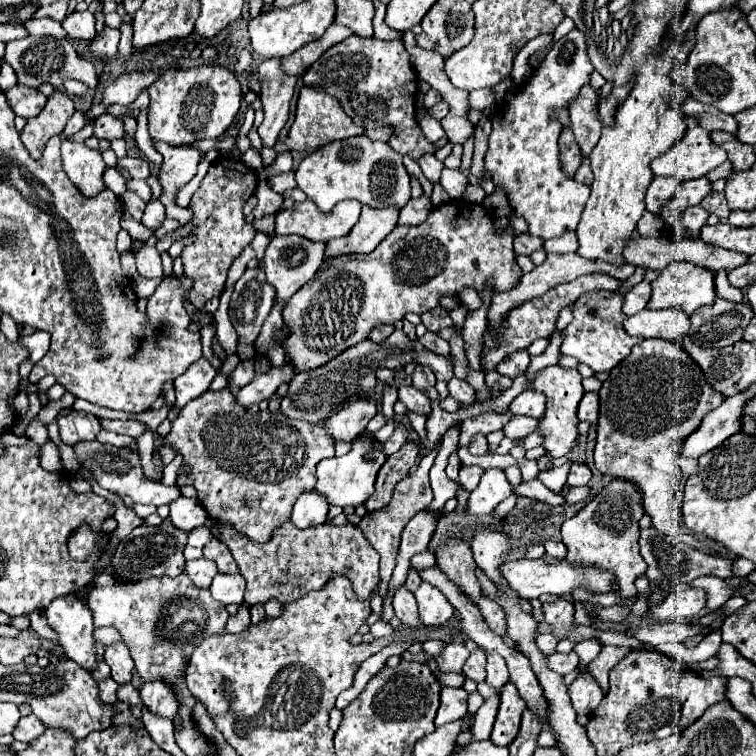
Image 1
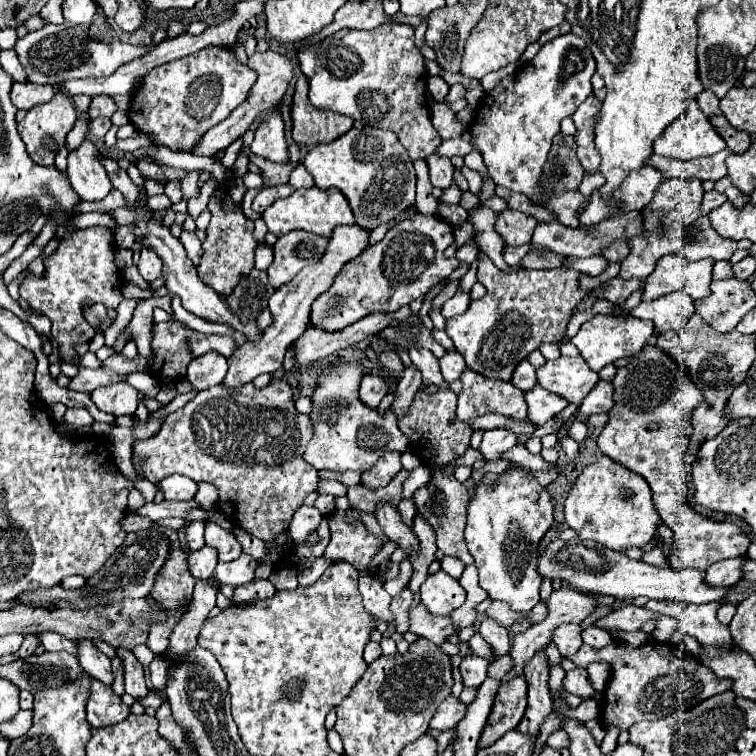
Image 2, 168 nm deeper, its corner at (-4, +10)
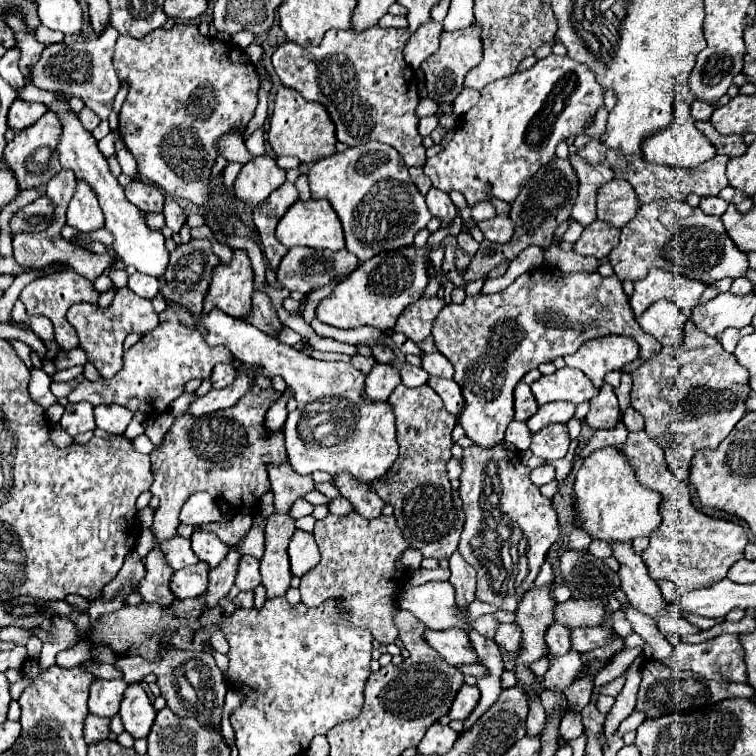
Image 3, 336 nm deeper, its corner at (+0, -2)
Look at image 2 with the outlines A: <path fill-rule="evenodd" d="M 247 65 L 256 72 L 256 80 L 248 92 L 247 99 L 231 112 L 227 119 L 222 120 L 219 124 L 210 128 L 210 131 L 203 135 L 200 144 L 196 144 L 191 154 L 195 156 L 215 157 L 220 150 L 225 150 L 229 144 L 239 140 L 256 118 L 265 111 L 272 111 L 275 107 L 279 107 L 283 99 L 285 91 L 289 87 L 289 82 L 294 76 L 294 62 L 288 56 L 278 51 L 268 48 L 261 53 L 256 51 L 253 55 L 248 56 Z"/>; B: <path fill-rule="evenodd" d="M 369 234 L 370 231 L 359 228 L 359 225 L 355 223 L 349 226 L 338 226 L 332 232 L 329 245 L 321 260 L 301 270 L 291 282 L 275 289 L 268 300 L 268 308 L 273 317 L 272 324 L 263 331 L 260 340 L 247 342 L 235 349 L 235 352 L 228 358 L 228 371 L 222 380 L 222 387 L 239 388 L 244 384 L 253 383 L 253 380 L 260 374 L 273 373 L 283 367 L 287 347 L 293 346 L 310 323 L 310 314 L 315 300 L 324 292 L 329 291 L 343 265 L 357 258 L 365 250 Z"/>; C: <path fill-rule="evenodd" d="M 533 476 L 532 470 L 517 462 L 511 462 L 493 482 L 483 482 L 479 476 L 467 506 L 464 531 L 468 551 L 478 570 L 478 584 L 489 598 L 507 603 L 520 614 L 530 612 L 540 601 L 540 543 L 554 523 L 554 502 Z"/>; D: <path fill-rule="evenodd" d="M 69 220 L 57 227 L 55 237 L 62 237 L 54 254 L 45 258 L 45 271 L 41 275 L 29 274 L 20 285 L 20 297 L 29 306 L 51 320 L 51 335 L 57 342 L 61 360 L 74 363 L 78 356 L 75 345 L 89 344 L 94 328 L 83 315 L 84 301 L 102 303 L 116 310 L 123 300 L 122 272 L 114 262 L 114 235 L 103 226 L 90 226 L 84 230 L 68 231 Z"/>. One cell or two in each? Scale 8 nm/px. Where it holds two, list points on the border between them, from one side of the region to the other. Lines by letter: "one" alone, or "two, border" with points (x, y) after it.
A: one
B: one
C: one
D: one

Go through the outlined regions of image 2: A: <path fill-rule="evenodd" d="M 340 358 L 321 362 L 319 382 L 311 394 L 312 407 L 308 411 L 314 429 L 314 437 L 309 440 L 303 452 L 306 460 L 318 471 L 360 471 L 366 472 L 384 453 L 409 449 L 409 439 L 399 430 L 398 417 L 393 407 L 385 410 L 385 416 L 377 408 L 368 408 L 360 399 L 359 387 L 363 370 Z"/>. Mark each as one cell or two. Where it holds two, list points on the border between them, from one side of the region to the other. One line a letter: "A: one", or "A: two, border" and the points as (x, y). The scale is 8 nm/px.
A: one

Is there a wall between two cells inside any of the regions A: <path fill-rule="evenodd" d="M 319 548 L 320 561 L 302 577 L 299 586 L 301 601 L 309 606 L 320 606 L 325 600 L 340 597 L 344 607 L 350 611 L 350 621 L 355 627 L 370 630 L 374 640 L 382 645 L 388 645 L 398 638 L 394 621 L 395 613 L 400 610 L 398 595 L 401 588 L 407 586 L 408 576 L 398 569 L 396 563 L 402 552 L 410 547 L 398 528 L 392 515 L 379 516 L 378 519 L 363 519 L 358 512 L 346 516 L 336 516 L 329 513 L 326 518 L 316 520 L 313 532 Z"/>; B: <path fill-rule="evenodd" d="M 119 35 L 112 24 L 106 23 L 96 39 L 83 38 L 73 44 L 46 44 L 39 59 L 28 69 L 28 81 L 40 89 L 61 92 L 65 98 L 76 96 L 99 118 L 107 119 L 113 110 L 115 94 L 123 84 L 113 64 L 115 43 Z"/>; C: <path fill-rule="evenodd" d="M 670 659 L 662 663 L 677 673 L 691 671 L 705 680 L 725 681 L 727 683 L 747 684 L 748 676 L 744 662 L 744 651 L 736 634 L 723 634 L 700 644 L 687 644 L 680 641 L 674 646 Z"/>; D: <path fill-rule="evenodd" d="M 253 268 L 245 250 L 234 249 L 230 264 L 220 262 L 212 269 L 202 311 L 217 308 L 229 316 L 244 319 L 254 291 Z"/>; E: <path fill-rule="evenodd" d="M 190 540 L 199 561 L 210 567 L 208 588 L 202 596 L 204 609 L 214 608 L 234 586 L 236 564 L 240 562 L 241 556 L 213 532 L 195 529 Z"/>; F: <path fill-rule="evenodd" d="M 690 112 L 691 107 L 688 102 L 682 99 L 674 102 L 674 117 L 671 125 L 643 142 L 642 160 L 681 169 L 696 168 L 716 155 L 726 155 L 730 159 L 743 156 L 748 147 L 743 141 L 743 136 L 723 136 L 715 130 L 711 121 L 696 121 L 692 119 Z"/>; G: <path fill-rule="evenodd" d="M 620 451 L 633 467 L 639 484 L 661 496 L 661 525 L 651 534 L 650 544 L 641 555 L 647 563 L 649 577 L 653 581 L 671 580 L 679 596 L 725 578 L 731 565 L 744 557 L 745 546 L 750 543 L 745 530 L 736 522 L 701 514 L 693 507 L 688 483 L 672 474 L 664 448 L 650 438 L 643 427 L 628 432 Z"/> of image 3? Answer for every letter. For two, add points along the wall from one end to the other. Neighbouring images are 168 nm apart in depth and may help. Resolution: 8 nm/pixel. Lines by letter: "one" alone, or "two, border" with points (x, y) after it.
A: one
B: one
C: one
D: one
E: two, border (230, 547), (222, 562), (210, 569)
F: two, border (696, 121), (695, 126), (708, 140), (716, 154)
G: one

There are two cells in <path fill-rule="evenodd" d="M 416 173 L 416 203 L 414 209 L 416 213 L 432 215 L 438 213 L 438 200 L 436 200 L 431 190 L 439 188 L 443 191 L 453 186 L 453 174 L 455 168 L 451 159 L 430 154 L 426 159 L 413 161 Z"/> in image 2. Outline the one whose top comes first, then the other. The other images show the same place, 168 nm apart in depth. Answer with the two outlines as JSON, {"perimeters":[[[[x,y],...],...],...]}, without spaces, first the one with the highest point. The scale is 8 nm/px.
{"perimeters":[[[[430,154],[426,158],[426,162],[428,165],[428,176],[430,176],[430,182],[434,188],[445,191],[450,186],[453,186],[453,174],[456,169],[453,167],[451,159]]],[[[426,159],[413,161],[416,173],[416,203],[414,209],[416,213],[432,215],[438,213],[438,200],[432,194],[434,186],[428,176],[428,165]]]]}

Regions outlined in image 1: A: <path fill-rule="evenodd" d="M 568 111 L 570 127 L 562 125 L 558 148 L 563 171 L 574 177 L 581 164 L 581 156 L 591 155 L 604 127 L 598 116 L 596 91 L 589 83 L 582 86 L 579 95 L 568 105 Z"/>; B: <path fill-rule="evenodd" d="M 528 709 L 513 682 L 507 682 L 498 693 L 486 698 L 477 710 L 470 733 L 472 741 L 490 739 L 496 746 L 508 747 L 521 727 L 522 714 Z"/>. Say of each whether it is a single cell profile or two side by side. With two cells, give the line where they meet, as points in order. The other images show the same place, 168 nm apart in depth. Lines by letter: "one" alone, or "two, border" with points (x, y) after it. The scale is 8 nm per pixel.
A: two, border (571, 126), (574, 140), (582, 154)
B: two, border (498, 693), (499, 703), (492, 730), (489, 734), (490, 738)

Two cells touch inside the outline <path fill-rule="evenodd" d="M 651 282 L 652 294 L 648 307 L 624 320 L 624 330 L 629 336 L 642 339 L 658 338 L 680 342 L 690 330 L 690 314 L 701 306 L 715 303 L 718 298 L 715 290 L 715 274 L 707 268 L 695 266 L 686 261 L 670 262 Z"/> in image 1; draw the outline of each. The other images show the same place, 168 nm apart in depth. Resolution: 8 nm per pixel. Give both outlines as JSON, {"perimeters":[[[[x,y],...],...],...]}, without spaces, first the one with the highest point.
{"perimeters":[[[[676,261],[670,262],[669,266],[660,272],[659,277],[651,282],[652,294],[648,302],[648,308],[651,310],[677,308],[690,315],[701,306],[715,303],[715,299],[718,298],[715,290],[715,274],[707,268],[686,261]]],[[[648,307],[624,320],[629,336],[680,342],[690,330],[690,315],[677,308],[651,310]]]]}

